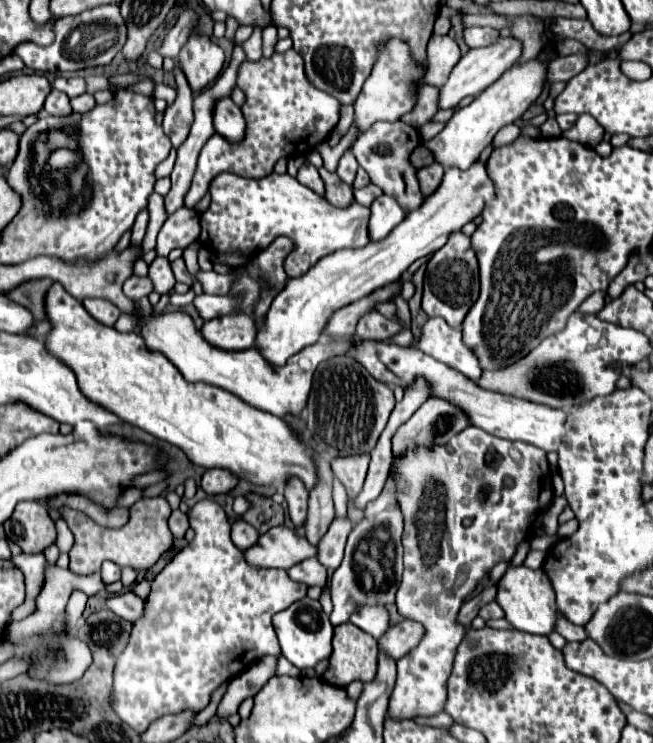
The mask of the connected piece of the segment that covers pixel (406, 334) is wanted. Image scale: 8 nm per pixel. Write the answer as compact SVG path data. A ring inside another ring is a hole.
M403 329L400 333L395 335L394 337L385 340L385 343L389 344L397 344L400 346L410 346L414 341L414 336L410 329Z

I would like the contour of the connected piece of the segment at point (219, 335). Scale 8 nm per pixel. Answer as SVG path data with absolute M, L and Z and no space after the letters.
M227 314L205 322L201 334L211 346L219 350L241 352L253 348L255 344L255 322L251 316Z

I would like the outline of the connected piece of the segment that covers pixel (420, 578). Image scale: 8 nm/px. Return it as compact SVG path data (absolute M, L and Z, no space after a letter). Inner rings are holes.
M467 426L445 446L425 448L411 444L403 456L393 460L389 476L395 484L395 498L405 524L405 572L397 590L397 610L403 618L419 622L425 628L421 642L397 662L397 682L389 700L389 716L435 716L443 710L447 698L447 678L451 674L455 650L467 634L467 628L457 620L459 610L465 598L475 592L477 584L493 570L495 564L509 562L515 556L517 546L533 530L531 516L545 512L553 502L551 472L545 450L527 442L491 436L477 426ZM507 478L511 478L511 486L505 486Z

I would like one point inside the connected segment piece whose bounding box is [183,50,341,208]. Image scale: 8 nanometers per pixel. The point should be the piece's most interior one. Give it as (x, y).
(286, 115)

